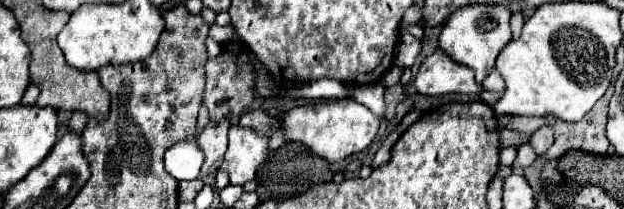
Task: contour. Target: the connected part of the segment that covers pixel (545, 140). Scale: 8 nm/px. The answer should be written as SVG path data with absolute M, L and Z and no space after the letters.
M548 126L540 128L540 130L530 138L530 146L532 146L532 148L536 150L536 154L540 154L540 156L552 146L552 142L554 142L554 130L548 128Z

